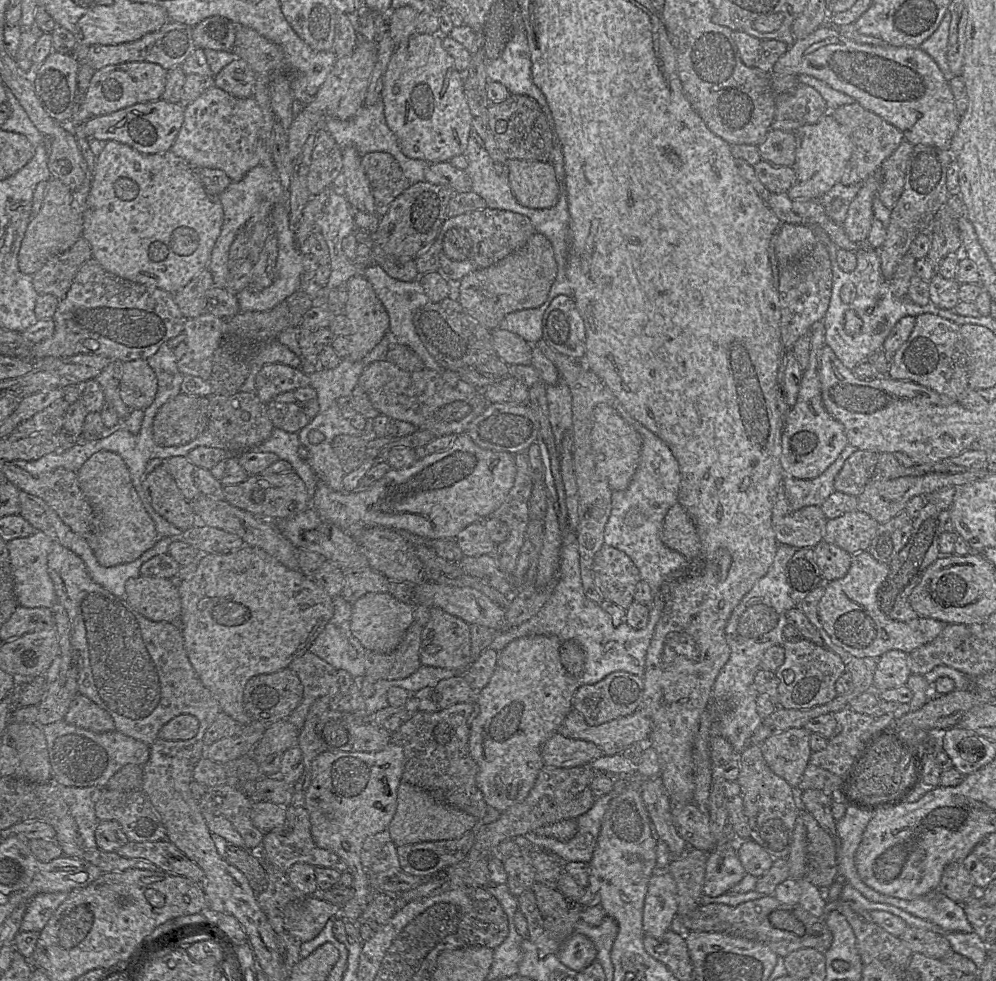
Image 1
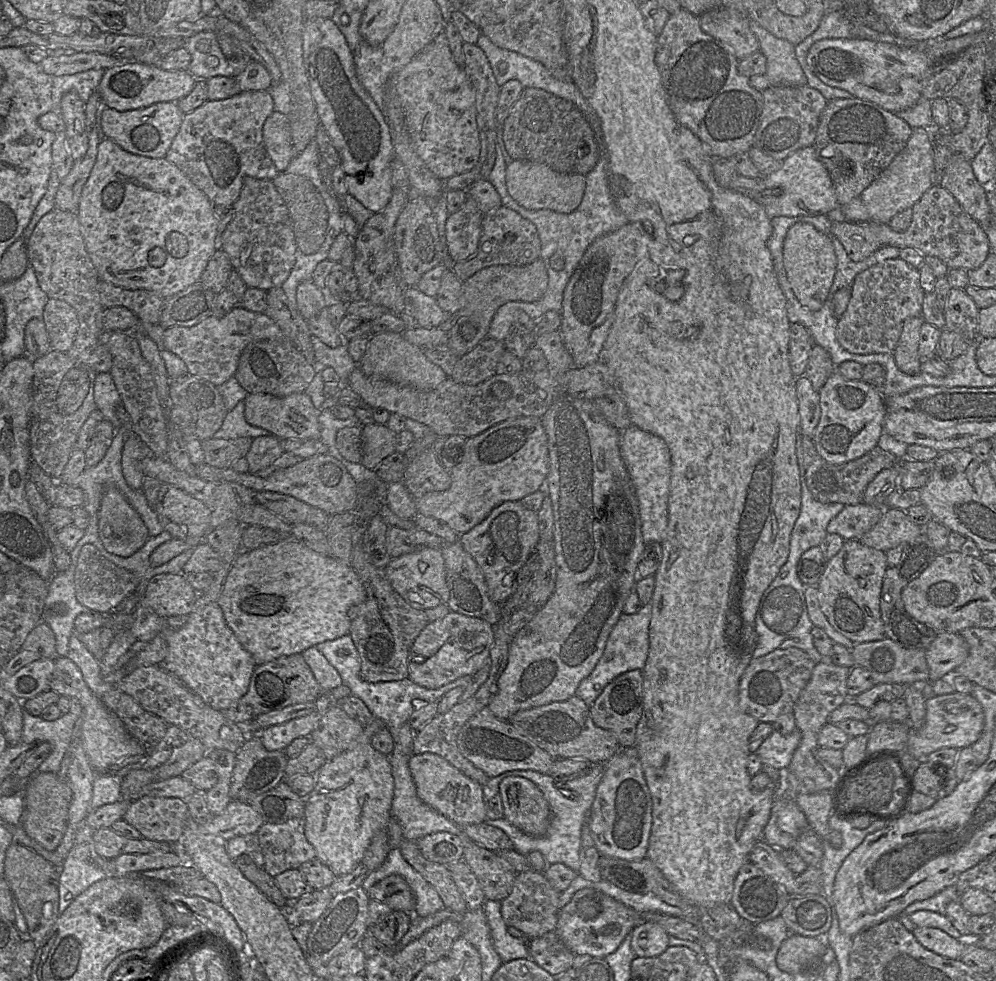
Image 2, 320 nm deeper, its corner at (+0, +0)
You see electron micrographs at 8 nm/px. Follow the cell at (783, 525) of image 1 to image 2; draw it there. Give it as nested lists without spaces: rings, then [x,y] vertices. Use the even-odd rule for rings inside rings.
[[[865,503],[845,505],[827,526],[827,533],[836,533],[844,540],[860,540],[881,518],[884,506]]]

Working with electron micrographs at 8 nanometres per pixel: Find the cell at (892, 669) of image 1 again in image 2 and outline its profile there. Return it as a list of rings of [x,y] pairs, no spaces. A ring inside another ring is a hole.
[[[937,633],[934,641],[925,650],[929,667],[928,682],[950,678],[967,655],[968,645],[960,634]]]

